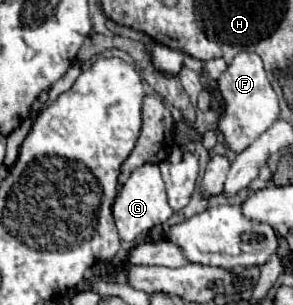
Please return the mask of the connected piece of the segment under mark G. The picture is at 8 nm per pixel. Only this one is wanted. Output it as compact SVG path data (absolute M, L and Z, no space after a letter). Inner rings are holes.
M141 165L131 173L127 183L121 187L121 193L117 195L117 201L113 205L113 217L117 223L119 237L125 241L133 241L139 233L147 233L151 227L165 223L173 215L173 209L167 203L165 185L159 173L157 165Z

